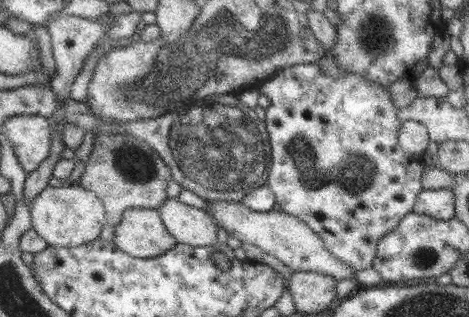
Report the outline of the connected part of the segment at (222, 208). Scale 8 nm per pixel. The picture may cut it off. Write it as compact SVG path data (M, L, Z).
M236 201L207 202L209 213L217 221L216 224L220 229L225 229L231 237L237 238L242 243L259 246L265 255L274 255L292 272L318 271L333 276L337 281L347 278L357 281L354 276L356 269L335 259L329 250L325 249L325 245L322 244L323 240L303 220L283 211L253 211L245 204Z

